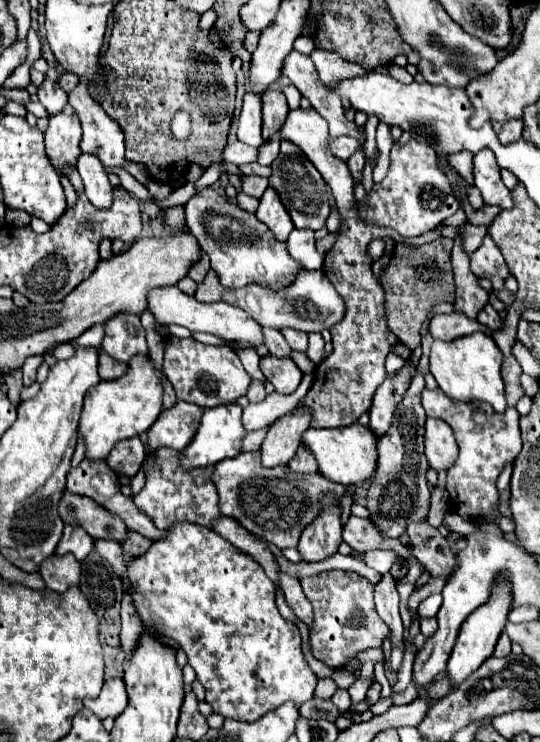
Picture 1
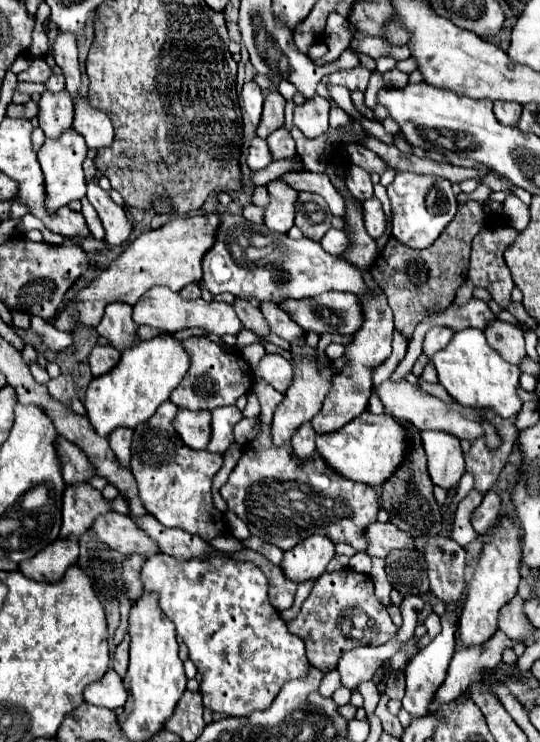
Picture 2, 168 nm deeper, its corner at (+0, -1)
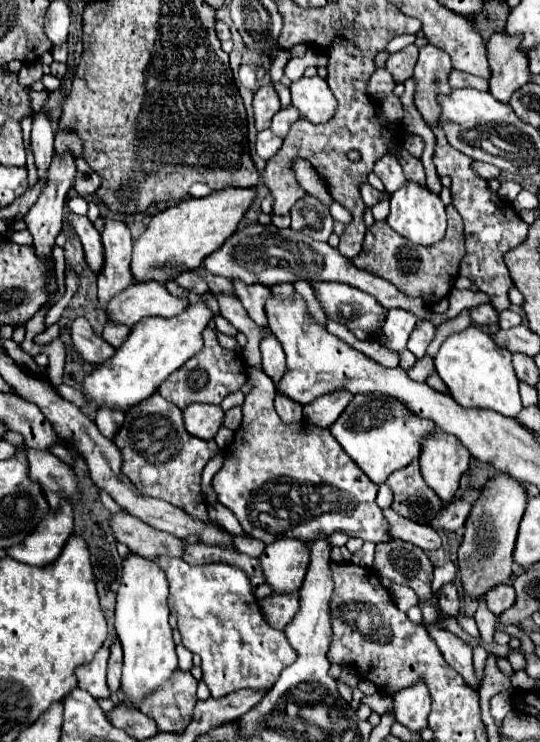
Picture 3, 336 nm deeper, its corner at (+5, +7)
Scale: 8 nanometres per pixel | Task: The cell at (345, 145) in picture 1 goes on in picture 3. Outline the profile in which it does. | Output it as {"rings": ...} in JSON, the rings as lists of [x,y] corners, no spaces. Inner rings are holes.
{"rings":[[[385,155],[375,163],[375,175],[385,183],[387,193],[395,193],[401,185],[405,185],[405,175],[399,161],[393,155]]]}

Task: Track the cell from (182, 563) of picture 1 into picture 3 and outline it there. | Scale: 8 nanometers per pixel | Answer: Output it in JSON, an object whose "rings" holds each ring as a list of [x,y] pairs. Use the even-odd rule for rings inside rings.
{"rings":[[[157,557],[153,559],[159,563],[169,581],[169,607],[177,613],[179,633],[183,639],[183,645],[201,657],[201,669],[203,669],[203,681],[207,683],[211,697],[225,697],[239,689],[267,689],[273,687],[277,677],[285,667],[289,667],[297,653],[293,647],[285,641],[285,633],[273,629],[261,615],[261,609],[257,605],[257,599],[251,593],[251,583],[247,575],[233,565],[227,563],[213,563],[213,565],[189,565],[183,559],[175,557]]]}

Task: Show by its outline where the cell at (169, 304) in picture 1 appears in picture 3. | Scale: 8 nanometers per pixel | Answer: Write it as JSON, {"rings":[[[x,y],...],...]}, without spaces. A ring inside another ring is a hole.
{"rings":[[[141,281],[129,285],[125,293],[117,293],[109,301],[107,315],[113,323],[133,327],[137,321],[149,315],[173,317],[187,307],[187,299],[173,297],[157,281]]]}

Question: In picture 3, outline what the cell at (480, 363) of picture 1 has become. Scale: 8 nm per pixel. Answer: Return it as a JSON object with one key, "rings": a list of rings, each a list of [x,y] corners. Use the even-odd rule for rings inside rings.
{"rings":[[[467,327],[461,333],[449,335],[435,355],[435,369],[449,387],[451,397],[463,407],[490,409],[505,417],[517,417],[523,409],[519,399],[519,381],[511,365],[511,353],[497,347],[495,341],[477,327]]]}

